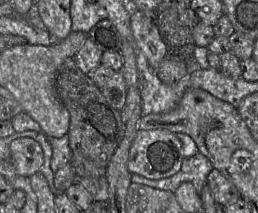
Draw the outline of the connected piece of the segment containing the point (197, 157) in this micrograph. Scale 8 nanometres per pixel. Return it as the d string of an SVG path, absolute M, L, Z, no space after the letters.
M198 153L189 158L183 158L180 170L171 177L153 180L138 174L132 174L131 182L173 193L181 183L190 182L201 197L201 190L207 185L207 177L212 169L214 168L210 161L204 155Z

